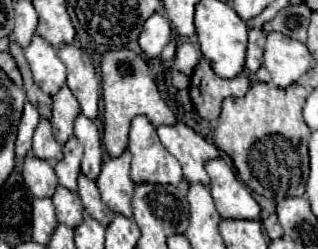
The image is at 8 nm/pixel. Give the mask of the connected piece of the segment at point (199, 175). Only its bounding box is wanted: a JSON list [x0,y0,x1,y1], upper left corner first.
[157,123,219,185]

